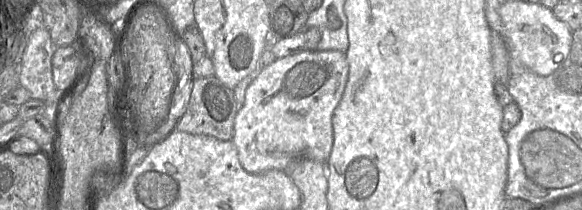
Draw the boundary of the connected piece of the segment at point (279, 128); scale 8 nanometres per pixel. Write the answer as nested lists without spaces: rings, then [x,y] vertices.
[[[304,50],[277,58],[264,68],[246,90],[244,104],[234,120],[232,142],[237,148],[241,166],[250,174],[268,170],[285,170],[299,158],[309,158],[328,164],[333,147],[332,117],[348,80],[349,65],[345,52],[338,50]]]

